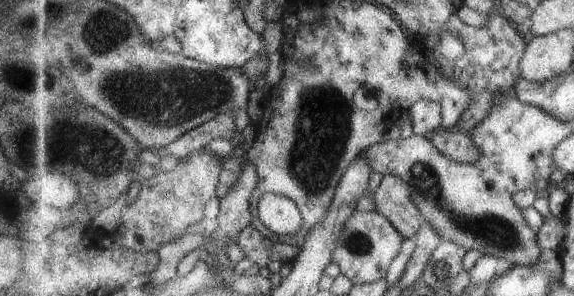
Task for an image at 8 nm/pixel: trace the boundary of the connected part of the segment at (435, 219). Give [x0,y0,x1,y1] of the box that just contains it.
[361,133,542,266]

